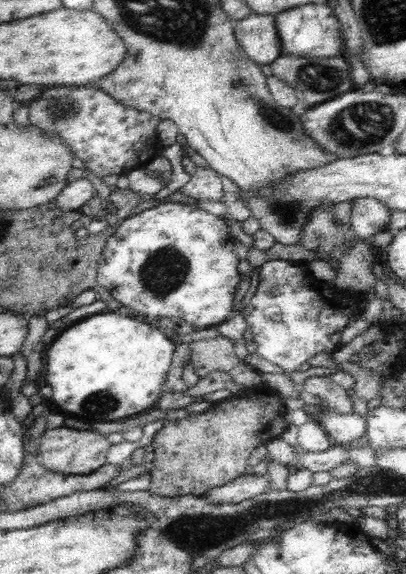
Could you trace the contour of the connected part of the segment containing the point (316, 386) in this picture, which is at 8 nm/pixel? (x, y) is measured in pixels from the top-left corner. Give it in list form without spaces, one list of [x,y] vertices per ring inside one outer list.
[[[311,376],[304,380],[304,390],[321,399],[323,407],[331,408],[339,414],[351,414],[353,398],[349,397],[349,390],[338,385],[328,376]]]

